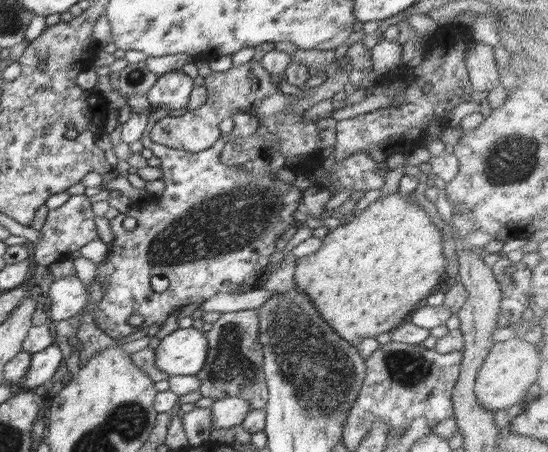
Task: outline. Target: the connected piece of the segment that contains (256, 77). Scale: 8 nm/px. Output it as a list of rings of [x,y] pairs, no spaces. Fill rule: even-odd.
[[[252,59],[245,64],[232,66],[226,72],[211,72],[208,77],[204,78],[206,89],[204,105],[190,110],[184,115],[176,117],[165,115],[162,119],[157,120],[152,128],[151,139],[154,143],[185,150],[189,153],[202,152],[213,147],[214,143],[220,137],[223,137],[218,128],[219,123],[236,112],[249,114],[256,119],[260,119],[266,115],[288,112],[287,107],[293,107],[295,111],[305,111],[315,103],[330,99],[335,93],[343,91],[345,83],[348,81],[348,73],[337,69],[321,85],[310,88],[304,87],[299,95],[288,95],[274,85],[274,79],[266,71],[266,68],[262,67],[260,62]]]

